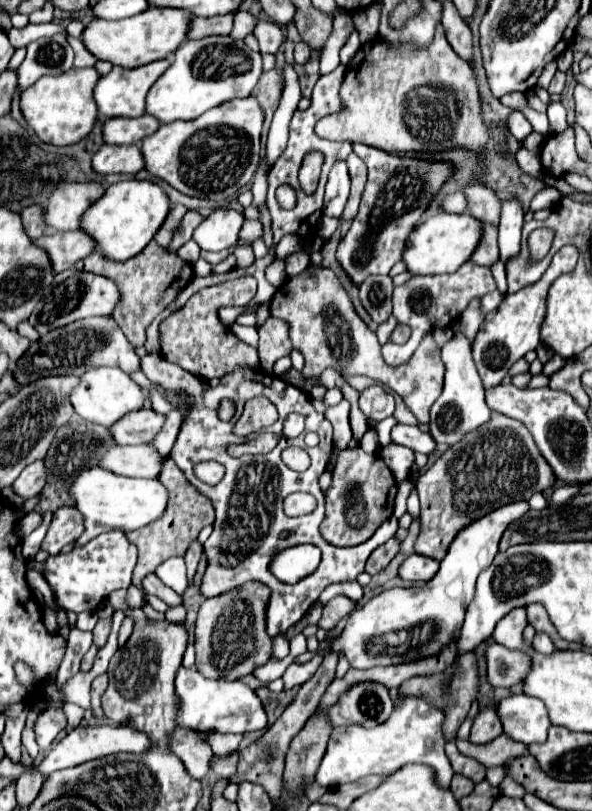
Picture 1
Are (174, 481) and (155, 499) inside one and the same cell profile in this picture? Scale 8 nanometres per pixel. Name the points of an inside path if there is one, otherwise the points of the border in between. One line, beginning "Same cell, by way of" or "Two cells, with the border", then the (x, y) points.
Two cells, with the border (145, 525), (161, 520), (169, 504), (168, 489), (164, 483), (159, 481), (159, 478)

